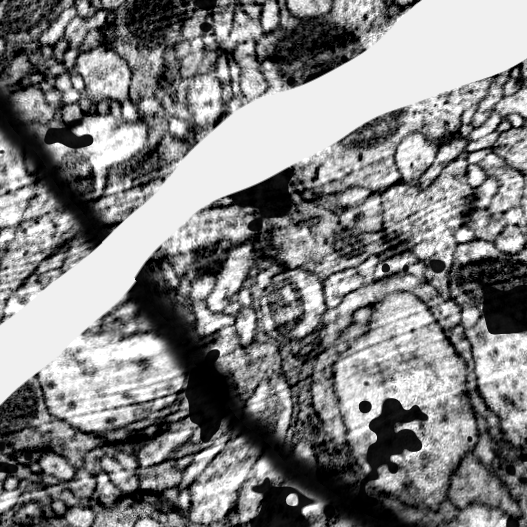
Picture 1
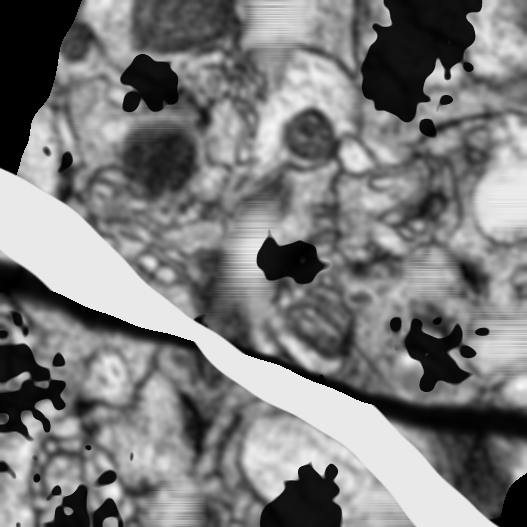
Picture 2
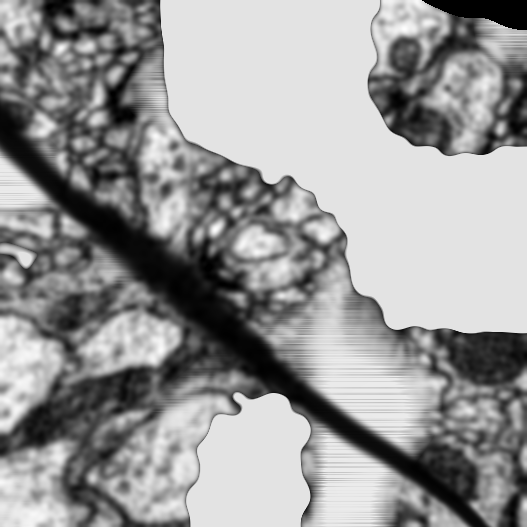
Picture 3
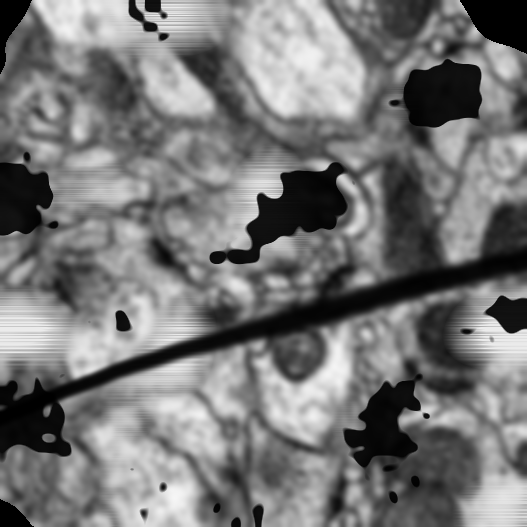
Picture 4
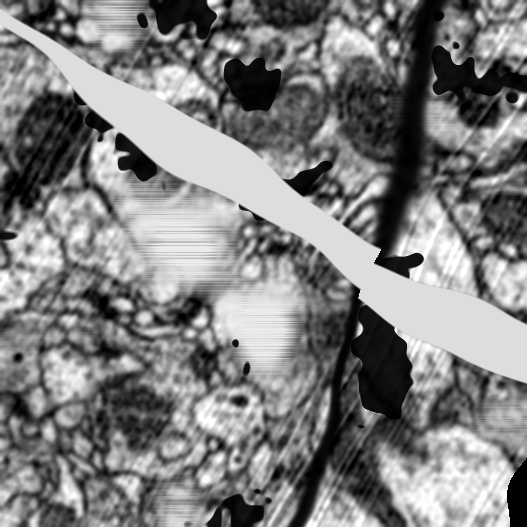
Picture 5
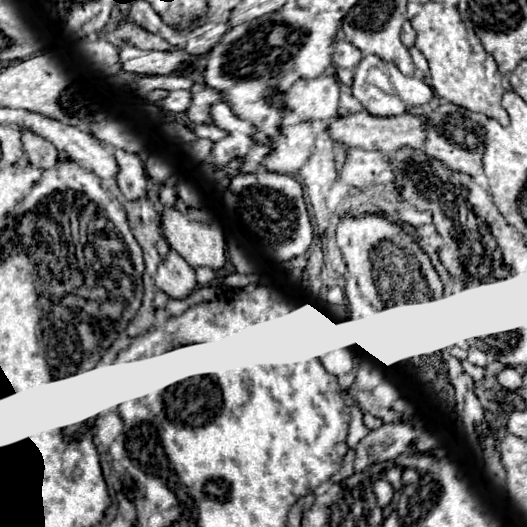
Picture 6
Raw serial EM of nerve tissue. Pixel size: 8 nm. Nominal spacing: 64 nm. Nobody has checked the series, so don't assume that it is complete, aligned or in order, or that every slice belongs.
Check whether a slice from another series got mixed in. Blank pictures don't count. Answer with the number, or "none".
6

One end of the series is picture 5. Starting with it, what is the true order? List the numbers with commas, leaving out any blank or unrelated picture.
5, 3, 4, 2, 1

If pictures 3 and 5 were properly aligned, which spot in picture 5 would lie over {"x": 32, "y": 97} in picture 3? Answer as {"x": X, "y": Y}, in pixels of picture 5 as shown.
{"x": 36, "y": 502}

